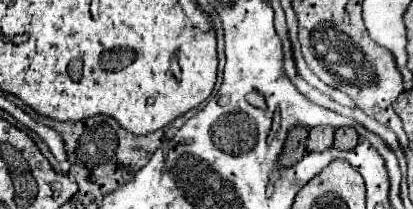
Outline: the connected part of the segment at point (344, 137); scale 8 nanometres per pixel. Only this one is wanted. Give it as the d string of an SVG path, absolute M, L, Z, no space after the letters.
M340 127L336 129L336 137L334 137L334 145L338 149L352 149L358 143L358 133L354 127Z

